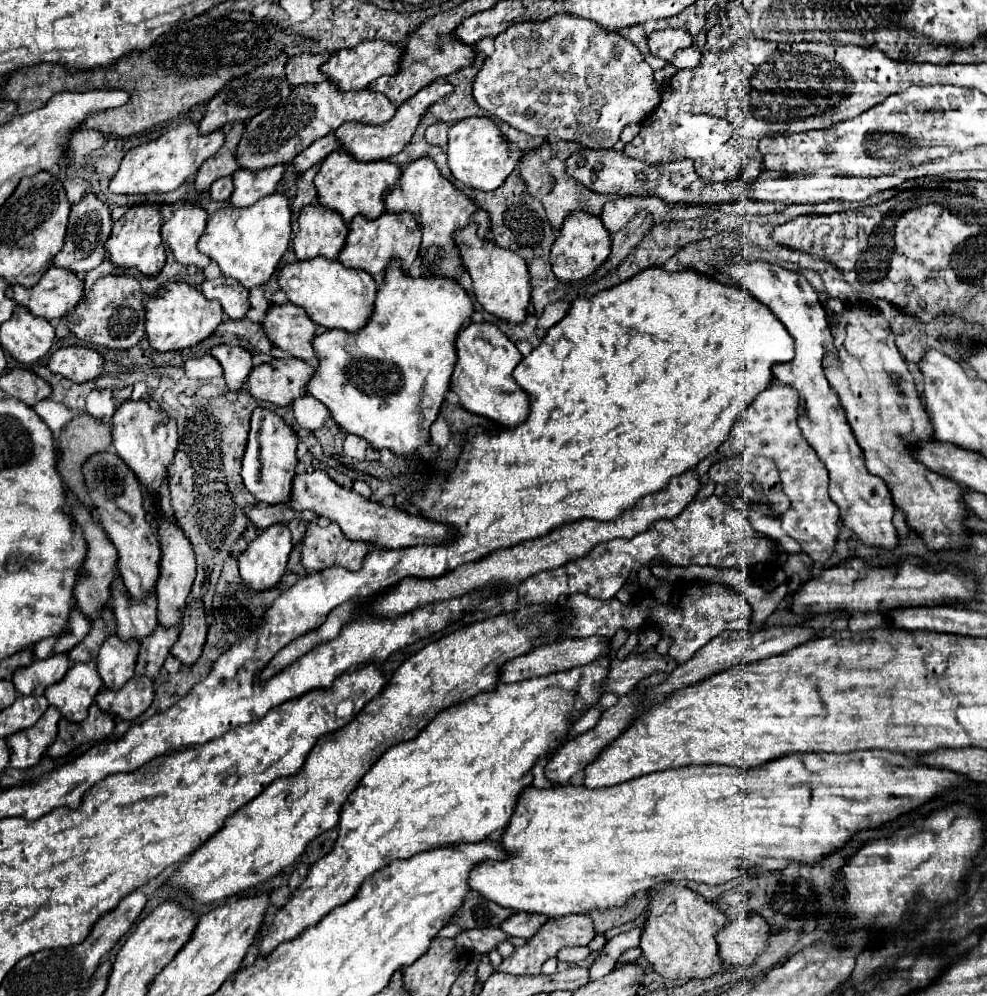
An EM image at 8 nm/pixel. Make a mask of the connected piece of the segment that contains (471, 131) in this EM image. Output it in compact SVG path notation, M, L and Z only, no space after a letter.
M468 117L458 121L448 131L448 167L452 175L468 187L480 191L494 191L498 189L506 177L516 169L520 159L520 151L512 151L506 145L506 139L498 125L488 117Z

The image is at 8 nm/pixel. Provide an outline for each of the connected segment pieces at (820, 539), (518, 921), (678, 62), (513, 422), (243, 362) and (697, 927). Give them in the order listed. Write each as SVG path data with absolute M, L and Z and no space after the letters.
M772 383L764 389L754 403L744 411L742 419L734 424L728 439L718 448L719 460L732 457L736 453L752 455L770 455L782 479L783 491L787 496L794 496L789 510L782 515L784 531L796 541L806 543L806 553L810 559L824 563L836 543L838 535L838 507L828 497L828 473L816 457L816 451L806 443L802 431L796 423L798 397L792 387Z
M512 913L504 923L500 923L500 931L506 935L516 935L516 937L532 937L538 927L546 921L546 915L536 915L536 913Z
M688 47L688 49L678 51L672 63L674 63L678 69L694 69L694 67L700 65L700 59L702 59L700 49L698 49L698 47Z
M470 323L456 339L458 361L452 373L450 389L458 393L466 411L500 423L502 427L518 427L530 415L530 397L514 381L512 371L522 355L516 345L492 323Z
M220 345L212 349L212 357L216 357L224 369L224 379L228 389L240 391L244 389L244 383L248 381L248 375L252 371L252 355L244 347L232 347L232 345Z
M666 883L662 889L664 895L658 901L654 889L648 891L648 917L644 921L640 949L644 957L650 961L654 971L664 979L704 979L708 975L722 971L722 961L718 957L718 943L716 933L728 921L722 913L714 909L702 895L694 893L688 887Z

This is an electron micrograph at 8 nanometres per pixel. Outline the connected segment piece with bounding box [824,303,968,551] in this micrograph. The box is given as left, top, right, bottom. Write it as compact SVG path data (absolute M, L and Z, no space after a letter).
M866 303L846 305L828 319L838 359L824 359L824 373L840 397L856 441L864 451L868 471L886 481L896 507L904 511L908 525L920 533L930 549L966 549L966 527L962 523L968 509L962 503L962 487L918 463L908 449L910 443L930 441L932 427L920 403L912 373L894 345L890 323L876 307Z

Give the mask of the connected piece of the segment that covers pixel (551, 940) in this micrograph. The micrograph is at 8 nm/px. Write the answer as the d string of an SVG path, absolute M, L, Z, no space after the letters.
M568 915L568 917L560 917L560 919L548 919L548 923L544 923L544 927L540 927L540 931L526 941L526 945L518 947L510 957L506 957L496 971L502 973L512 973L512 975L538 975L540 967L546 959L554 957L562 947L568 945L588 945L590 939L596 935L594 923L588 915Z

